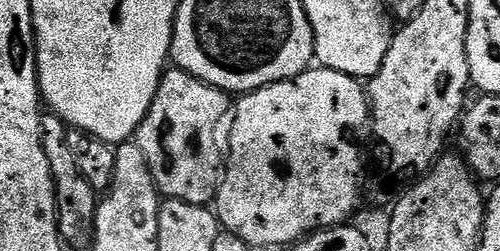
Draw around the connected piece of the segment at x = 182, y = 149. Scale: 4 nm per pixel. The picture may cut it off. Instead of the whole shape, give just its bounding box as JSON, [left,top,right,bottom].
[137,67,229,205]

